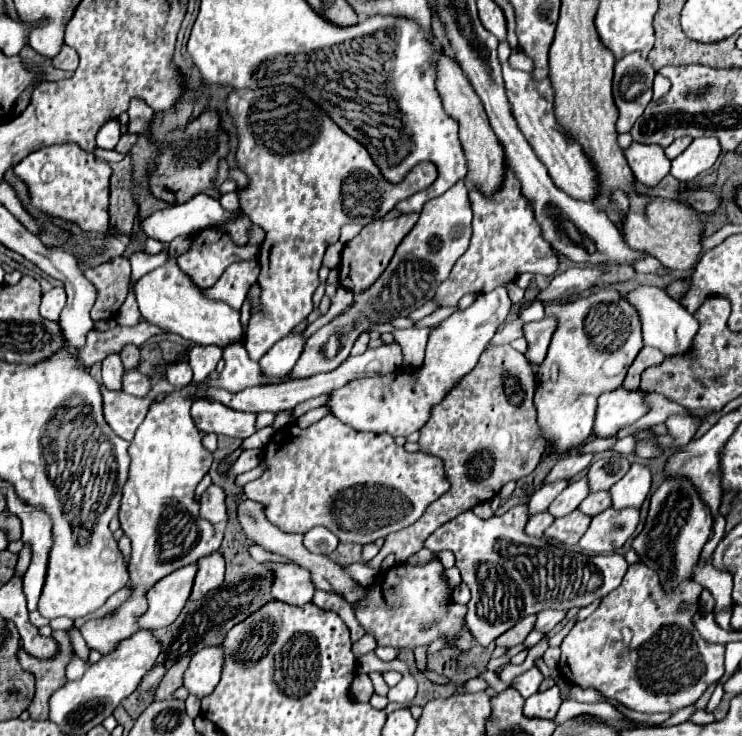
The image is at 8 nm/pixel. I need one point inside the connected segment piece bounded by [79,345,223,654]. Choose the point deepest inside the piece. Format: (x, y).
(158, 513)

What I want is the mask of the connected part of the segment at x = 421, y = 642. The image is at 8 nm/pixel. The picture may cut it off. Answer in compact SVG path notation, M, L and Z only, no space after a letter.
M425 548L409 556L407 562L389 568L387 576L379 574L367 588L367 596L359 600L353 610L359 624L367 634L375 636L379 646L393 646L397 650L429 646L439 638L447 642L459 638L467 614L467 606L453 600L443 564Z

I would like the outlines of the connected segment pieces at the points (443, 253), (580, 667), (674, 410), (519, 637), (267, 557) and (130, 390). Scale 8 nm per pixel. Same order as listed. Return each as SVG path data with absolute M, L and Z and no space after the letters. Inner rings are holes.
M457 180L439 198L429 200L423 206L421 216L413 226L413 230L397 246L397 252L391 264L387 266L387 270L383 272L383 276L363 294L355 294L353 306L349 310L345 310L333 322L325 324L319 332L315 332L307 340L289 378L299 380L337 368L349 356L355 338L363 334L371 324L375 322L385 324L391 318L407 316L409 312L429 302L435 296L439 284L449 276L453 264L467 250L471 238L471 220L473 220L473 212L469 202L469 190L463 180Z
M641 562L629 564L621 586L563 638L561 674L569 682L593 686L637 712L675 712L691 706L723 676L723 646L703 640L691 624L699 594L701 584L697 582L681 584L675 594L665 594L651 568ZM681 602L691 604L689 612L677 612Z
M647 394L647 404L651 404L651 410L647 412L647 416L643 416L637 424L623 428L617 432L616 438L622 439L631 434L635 434L641 428L649 428L655 424L665 424L669 416L691 416L691 412L687 412L685 408L679 408L679 404L673 404L671 400L667 400L661 394Z
M527 616L523 620L519 620L511 630L507 630L507 634L503 634L495 640L495 646L511 648L511 646L521 644L525 640L525 636L533 630L533 624L535 624L535 616Z
M252 546L249 549L249 553L254 559L259 563L264 563L268 561L272 562L283 562L283 563L291 563L291 561L283 556L279 556L277 554L273 554L260 546Z
M139 370L123 372L123 392L133 396L145 396L151 390L151 380L143 376Z

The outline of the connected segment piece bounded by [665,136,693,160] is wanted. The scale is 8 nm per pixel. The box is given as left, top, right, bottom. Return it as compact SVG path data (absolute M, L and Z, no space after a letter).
M689 136L675 140L673 144L669 144L669 146L665 148L665 154L667 154L667 156L673 160L675 156L679 156L679 154L681 154L681 152L683 152L683 150L685 150L689 144L691 144L691 140L693 140L693 138L689 138Z

